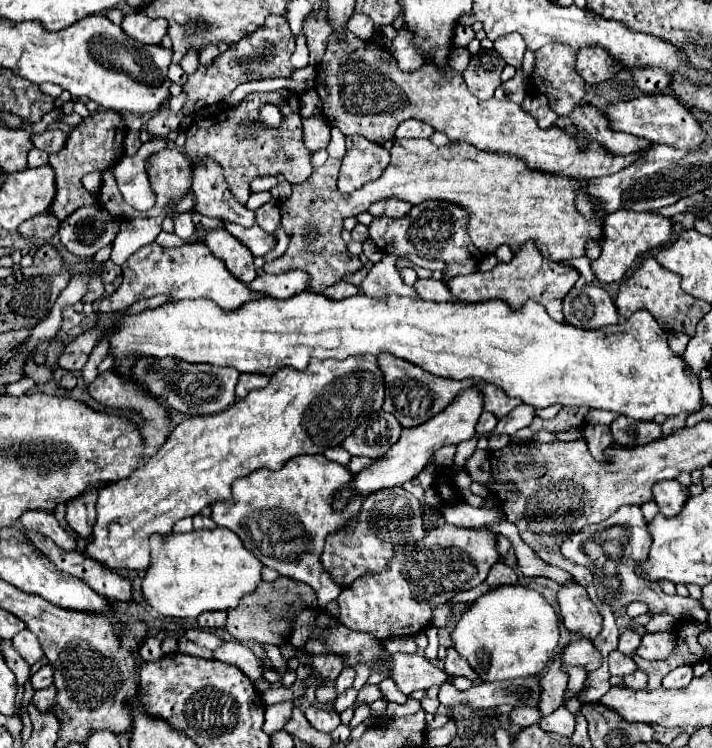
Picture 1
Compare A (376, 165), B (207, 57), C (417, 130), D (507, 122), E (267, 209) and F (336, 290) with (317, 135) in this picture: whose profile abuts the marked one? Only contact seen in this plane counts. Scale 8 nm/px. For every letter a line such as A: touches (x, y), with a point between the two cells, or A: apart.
A: apart
B: apart
C: apart
D: touches (326, 119)
E: apart
F: apart

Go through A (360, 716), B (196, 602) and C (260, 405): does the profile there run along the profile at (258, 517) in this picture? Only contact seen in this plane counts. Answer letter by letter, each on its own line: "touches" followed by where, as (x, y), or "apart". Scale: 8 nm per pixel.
A: apart
B: touches (242, 543)
C: touches (263, 468)

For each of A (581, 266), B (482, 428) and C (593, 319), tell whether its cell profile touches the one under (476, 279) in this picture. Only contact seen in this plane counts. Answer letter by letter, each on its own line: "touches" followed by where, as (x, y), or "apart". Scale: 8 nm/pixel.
A: touches (572, 267)
B: apart
C: touches (562, 302)

